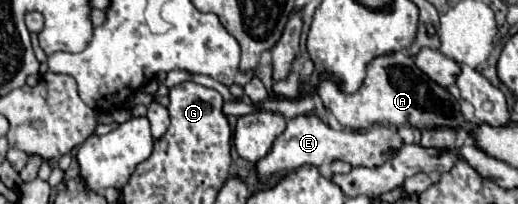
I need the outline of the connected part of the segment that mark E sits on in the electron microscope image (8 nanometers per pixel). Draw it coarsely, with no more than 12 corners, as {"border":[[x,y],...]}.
{"border":[[315,114],[287,120],[259,180],[305,164],[381,166],[397,130],[333,130]]}

